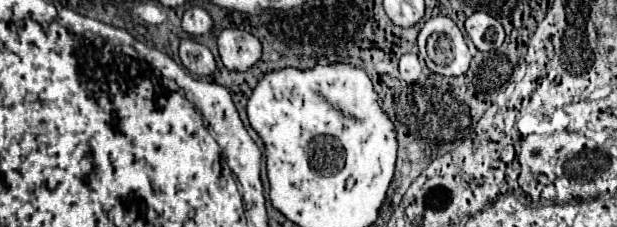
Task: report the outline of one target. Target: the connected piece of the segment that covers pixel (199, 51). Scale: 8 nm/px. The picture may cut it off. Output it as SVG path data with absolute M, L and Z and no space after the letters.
M182 40L180 42L180 60L188 68L188 72L198 74L198 76L208 76L216 68L212 52L196 40Z

